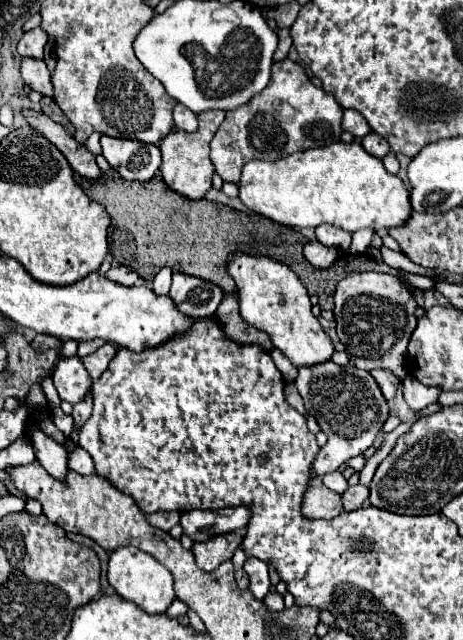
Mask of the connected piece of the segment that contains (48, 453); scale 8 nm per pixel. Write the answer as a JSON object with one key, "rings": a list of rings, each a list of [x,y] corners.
{"rings":[[[32,429],[28,439],[32,441],[32,447],[34,447],[34,453],[36,453],[36,459],[40,461],[40,465],[56,479],[62,479],[62,475],[66,475],[66,471],[68,471],[68,461],[66,461],[68,455],[66,455],[64,447],[54,443],[40,429]]]}

